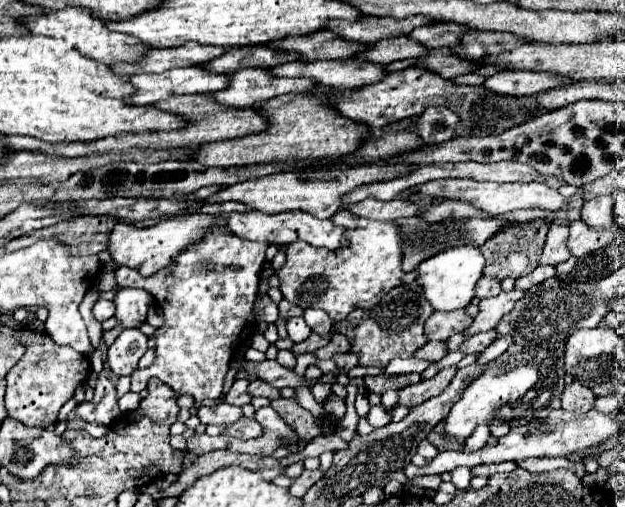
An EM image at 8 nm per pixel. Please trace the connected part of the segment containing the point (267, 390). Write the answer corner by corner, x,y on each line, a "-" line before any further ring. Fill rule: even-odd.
252,380
250,386
248,386
248,394
250,396
266,396
268,400
274,400
274,398
280,396
278,388
272,388
270,384
266,384
262,380

